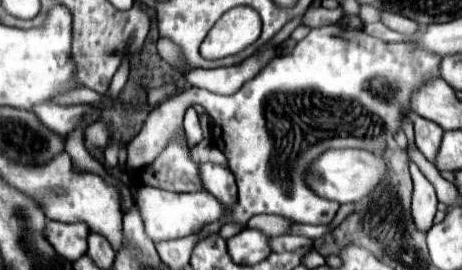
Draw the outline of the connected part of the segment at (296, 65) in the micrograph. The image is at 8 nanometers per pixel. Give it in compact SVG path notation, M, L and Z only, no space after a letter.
M321 26L313 28L301 42L297 42L294 56L278 55L267 64L261 74L253 80L245 82L241 90L231 96L213 94L203 88L189 88L187 92L175 94L173 98L155 106L141 128L141 132L127 144L127 166L132 171L138 171L167 146L167 140L183 129L185 110L189 106L205 106L205 110L213 118L213 142L227 156L229 168L235 174L239 200L231 208L231 222L245 224L255 214L277 214L289 218L297 224L321 224L327 226L339 204L331 200L323 200L315 196L309 188L305 188L303 172L311 164L313 156L329 148L369 148L371 152L385 150L387 142L393 138L397 128L401 126L401 112L409 106L411 92L425 80L435 76L439 56L415 48L405 42L383 42L365 34L363 30L347 32L337 26Z

